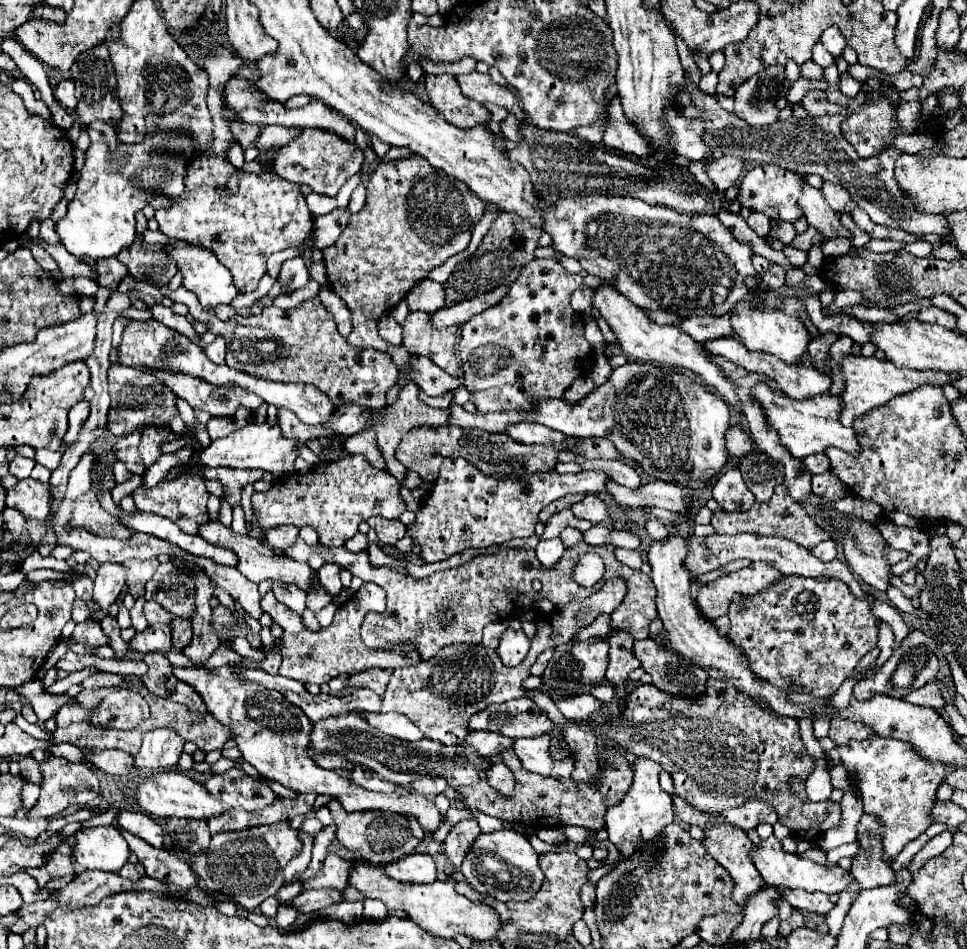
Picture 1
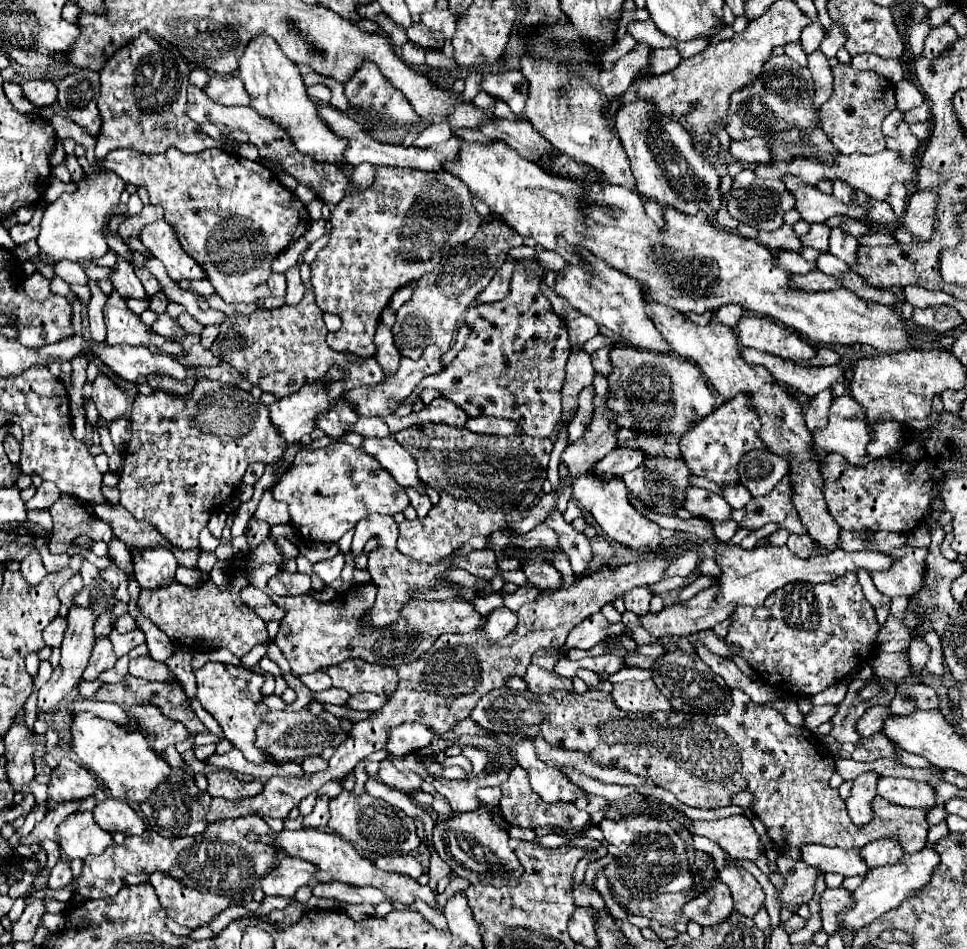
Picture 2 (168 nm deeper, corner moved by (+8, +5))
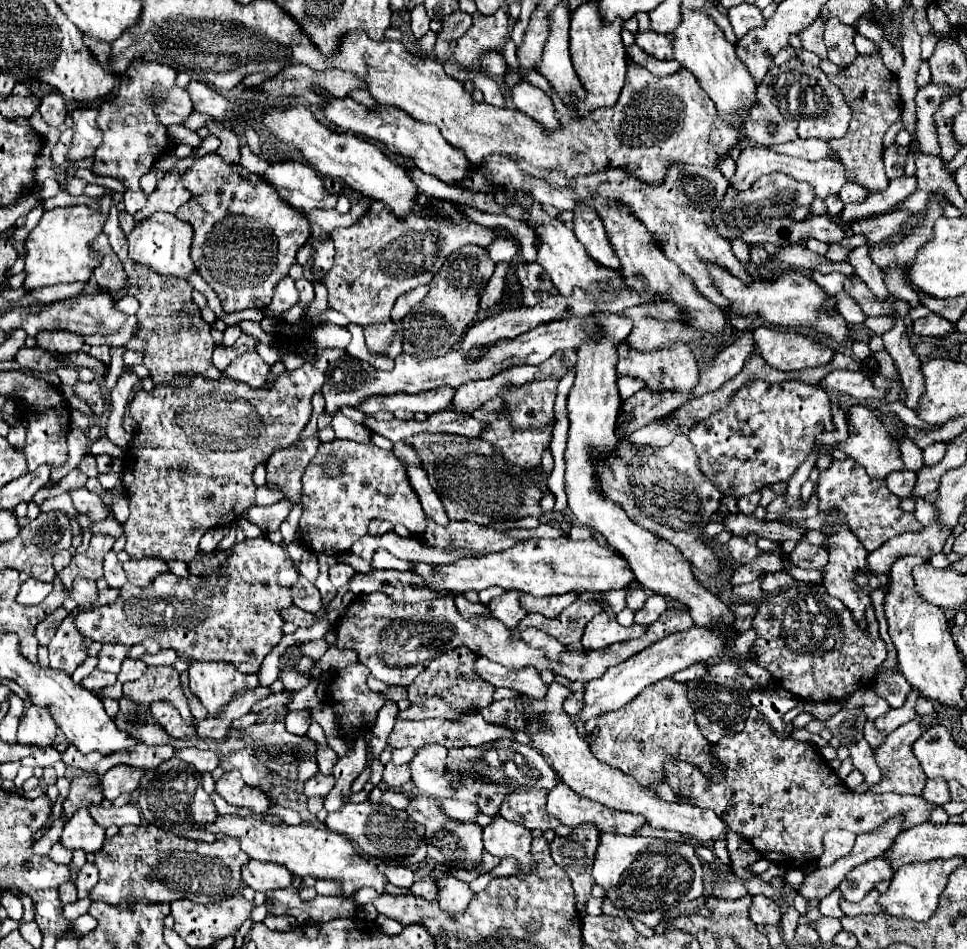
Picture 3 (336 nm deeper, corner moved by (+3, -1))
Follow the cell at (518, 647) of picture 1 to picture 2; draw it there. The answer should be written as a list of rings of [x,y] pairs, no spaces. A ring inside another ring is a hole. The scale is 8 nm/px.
[[[499,607],[487,615],[485,633],[489,635],[489,639],[499,641],[499,639],[507,637],[515,629],[515,625],[517,625],[517,615],[507,607]]]

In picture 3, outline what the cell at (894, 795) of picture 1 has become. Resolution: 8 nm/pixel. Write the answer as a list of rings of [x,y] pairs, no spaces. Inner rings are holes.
[[[886,857],[870,859],[868,863],[862,863],[862,865],[854,867],[846,875],[846,879],[840,883],[842,897],[846,897],[850,901],[858,901],[868,891],[874,889],[874,883],[890,881],[892,875],[894,875],[894,867],[890,865],[890,861]]]

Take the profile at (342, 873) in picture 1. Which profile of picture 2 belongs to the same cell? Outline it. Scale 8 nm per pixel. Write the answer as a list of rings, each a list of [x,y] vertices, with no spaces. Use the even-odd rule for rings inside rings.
[[[283,857],[279,863],[261,877],[261,889],[265,895],[281,895],[293,897],[295,891],[303,885],[313,885],[315,867],[307,861],[295,857]]]

